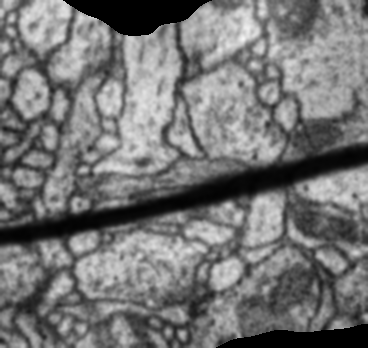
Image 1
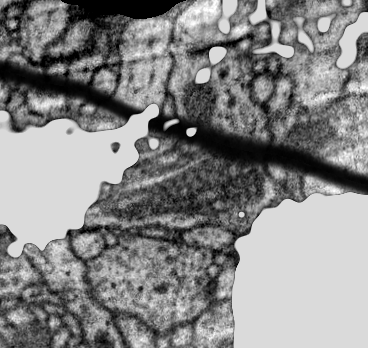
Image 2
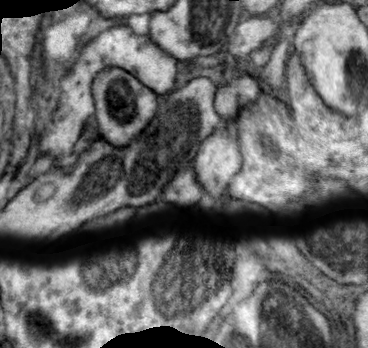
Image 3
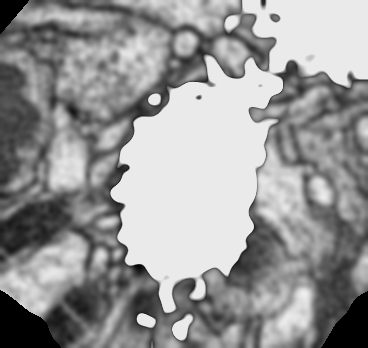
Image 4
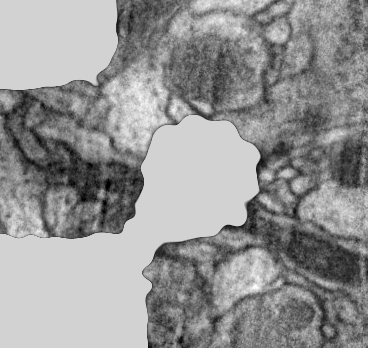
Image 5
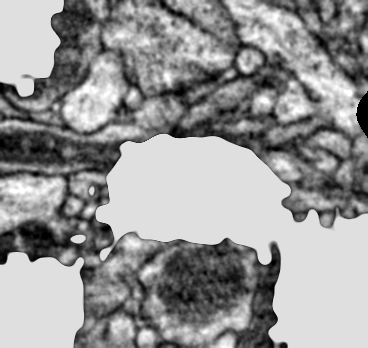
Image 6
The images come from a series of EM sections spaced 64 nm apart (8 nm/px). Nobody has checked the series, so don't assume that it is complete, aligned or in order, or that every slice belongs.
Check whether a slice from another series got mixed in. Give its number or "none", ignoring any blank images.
3

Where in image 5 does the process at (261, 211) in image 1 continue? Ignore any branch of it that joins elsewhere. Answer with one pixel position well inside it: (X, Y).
(248, 274)

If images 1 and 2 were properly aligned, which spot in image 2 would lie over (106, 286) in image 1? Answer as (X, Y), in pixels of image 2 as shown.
(112, 295)

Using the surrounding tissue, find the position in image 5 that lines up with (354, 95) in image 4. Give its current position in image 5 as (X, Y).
(14, 96)

